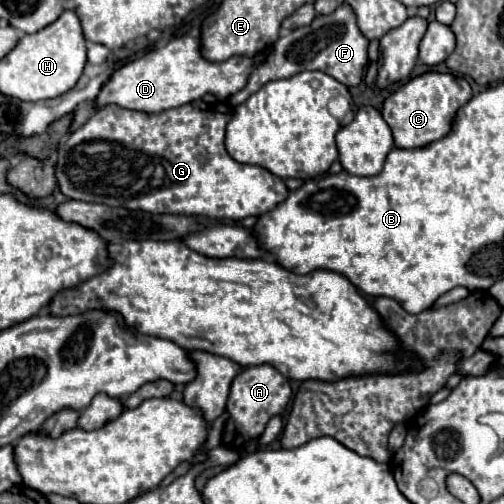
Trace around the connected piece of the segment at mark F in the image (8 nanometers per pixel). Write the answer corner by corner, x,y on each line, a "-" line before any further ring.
343,3
339,9
335,9
329,15
317,15
311,25
297,27
289,35
279,37
277,43
271,47
271,53
267,55
265,63
249,75
247,85
241,91
237,91
235,95
231,95
229,101
233,105
239,105
249,95
259,91
267,81
287,79
301,71
323,71
323,73
331,75
333,79
337,79
339,83
343,83
347,89
357,87
363,81
363,73
369,63
367,47
369,47
369,41
367,41
367,37
363,37
361,29
357,27
355,11
351,9
351,5

